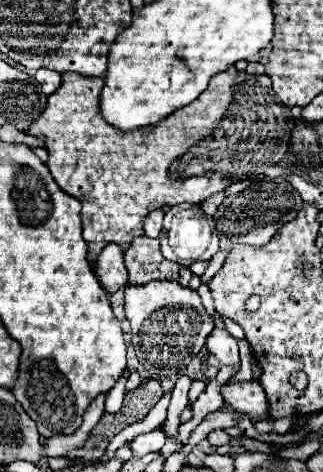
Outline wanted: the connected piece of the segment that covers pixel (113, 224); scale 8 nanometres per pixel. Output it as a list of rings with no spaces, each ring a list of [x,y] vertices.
[[[236,68],[220,72],[210,80],[208,88],[192,104],[176,110],[174,116],[164,118],[160,124],[156,124],[156,128],[142,128],[140,132],[120,132],[118,128],[112,128],[110,124],[104,124],[104,120],[100,120],[98,98],[102,86],[102,78],[84,78],[76,76],[74,72],[62,74],[62,86],[48,96],[44,112],[26,130],[32,136],[44,136],[44,148],[48,150],[46,166],[50,168],[52,178],[66,194],[74,196],[82,204],[84,240],[88,244],[90,264],[94,264],[104,246],[118,244],[126,248],[136,236],[144,234],[140,220],[148,212],[158,210],[164,204],[174,206],[186,202],[200,206],[206,198],[210,198],[210,194],[222,192],[234,182],[262,174],[268,166],[278,164],[288,152],[292,120],[296,118],[292,110],[280,102],[266,74],[254,76],[238,72]]]

